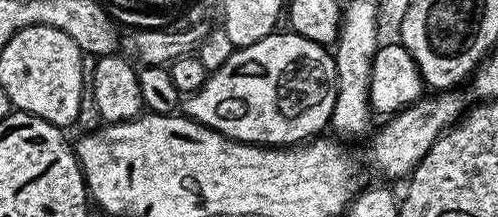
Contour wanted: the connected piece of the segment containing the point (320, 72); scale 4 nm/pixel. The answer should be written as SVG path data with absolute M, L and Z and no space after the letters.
M275 31L251 46L235 48L234 53L228 55L228 63L213 70L204 85L188 97L189 116L201 125L247 145L289 147L317 138L329 126L338 98L338 72L327 46L317 45L312 39L304 39L293 31L285 32Z

